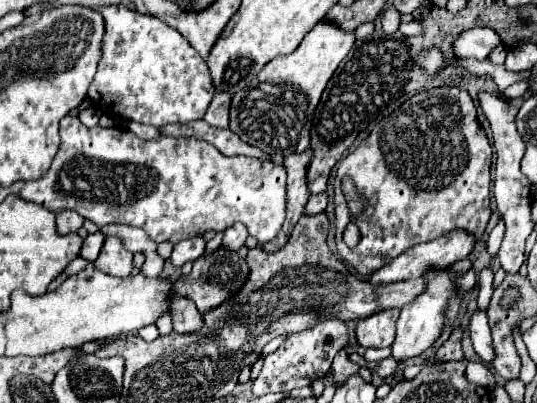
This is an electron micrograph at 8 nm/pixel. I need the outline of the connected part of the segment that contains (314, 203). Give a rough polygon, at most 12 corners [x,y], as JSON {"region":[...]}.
{"region":[[327,194],[311,196],[305,204],[305,216],[325,212]]}

